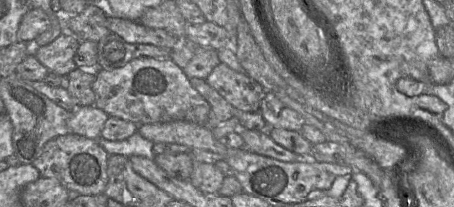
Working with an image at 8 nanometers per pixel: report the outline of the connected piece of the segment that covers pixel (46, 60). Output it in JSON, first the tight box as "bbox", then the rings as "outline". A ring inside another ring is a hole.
{"bbox":[34,32,81,75],"outline":[[[63,32],[51,43],[34,47],[34,56],[49,72],[68,75],[76,68],[74,55],[81,41],[68,32]]]}

